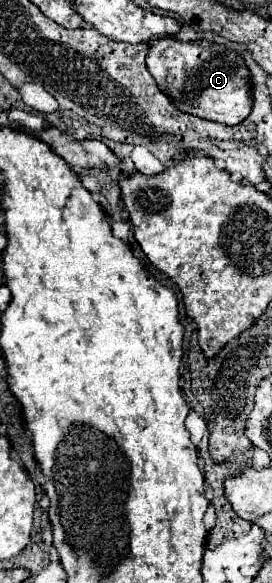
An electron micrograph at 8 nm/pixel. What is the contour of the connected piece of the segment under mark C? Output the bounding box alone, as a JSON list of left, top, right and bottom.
[146,37,252,125]

